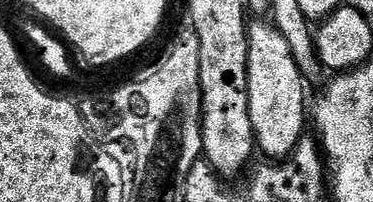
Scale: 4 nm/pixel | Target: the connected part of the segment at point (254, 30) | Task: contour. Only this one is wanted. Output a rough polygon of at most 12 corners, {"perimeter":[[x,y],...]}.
{"perimeter":[[249,22],[248,111],[259,150],[286,159],[308,129],[288,39]]}

